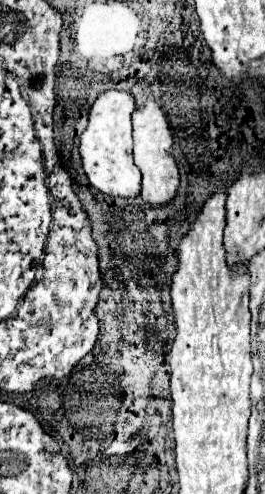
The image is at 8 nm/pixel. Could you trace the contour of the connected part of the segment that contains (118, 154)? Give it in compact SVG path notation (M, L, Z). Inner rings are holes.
M104 91L96 99L96 103L92 105L88 129L80 137L82 165L84 165L84 171L86 171L86 177L88 177L90 185L94 189L106 193L106 195L112 195L112 197L138 197L140 189L142 189L140 187L140 179L142 179L140 169L132 161L132 123L130 123L130 117L132 117L136 107L138 105L128 91Z

